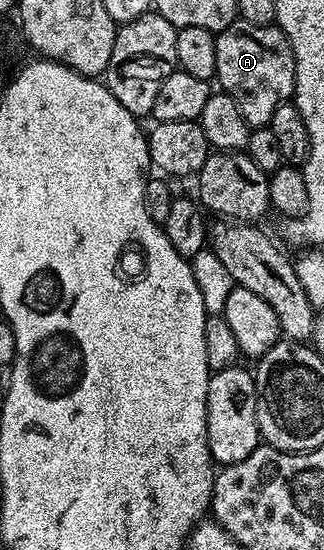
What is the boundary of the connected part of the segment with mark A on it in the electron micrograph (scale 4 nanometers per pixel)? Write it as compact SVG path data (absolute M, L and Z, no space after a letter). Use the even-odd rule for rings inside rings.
M236 20L228 28L217 31L216 34L216 82L219 82L221 93L232 96L236 100L236 108L240 108L240 116L252 128L269 126L276 108L291 101L294 96L294 81L296 80L296 64L290 42L284 32L276 24L250 24Z

